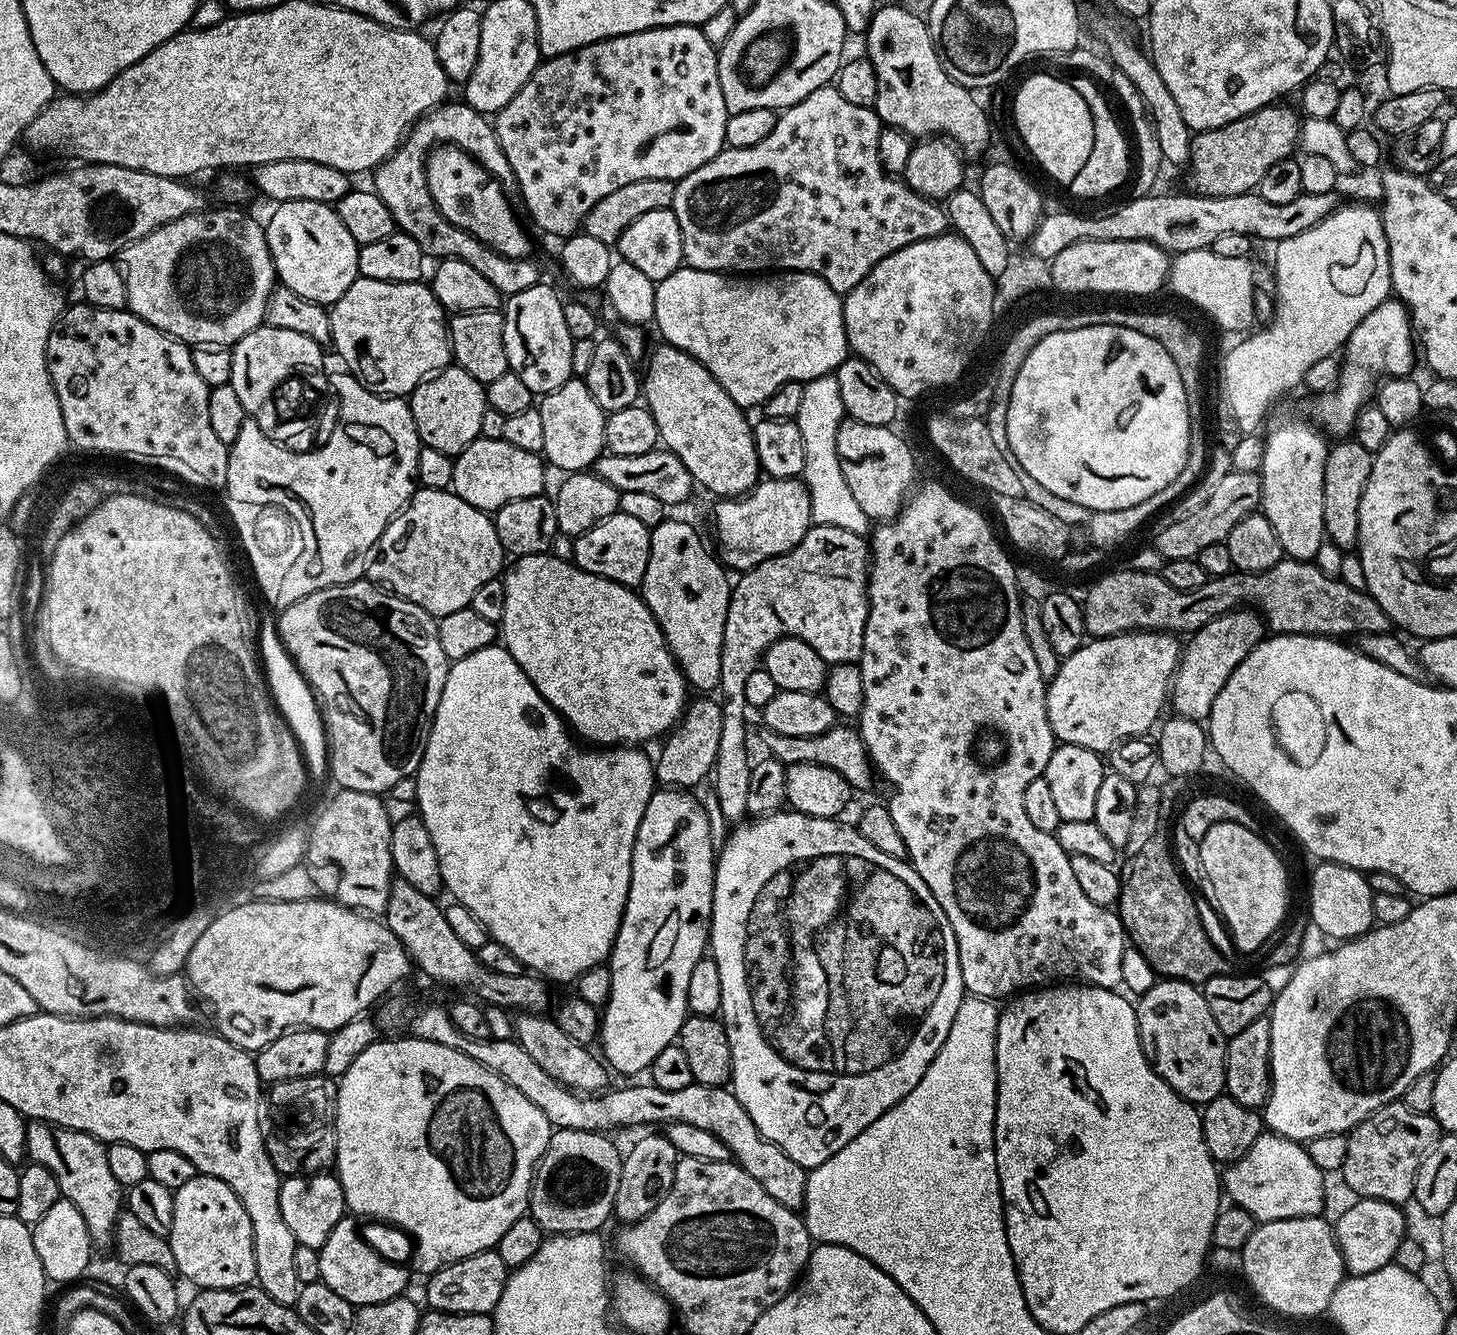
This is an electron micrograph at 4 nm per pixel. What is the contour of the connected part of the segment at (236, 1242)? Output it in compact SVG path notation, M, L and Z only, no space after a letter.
M197 1174L186 1186L175 1189L174 1226L167 1237L174 1250L176 1272L197 1284L197 1289L242 1288L256 1279L250 1214L234 1190L218 1178Z

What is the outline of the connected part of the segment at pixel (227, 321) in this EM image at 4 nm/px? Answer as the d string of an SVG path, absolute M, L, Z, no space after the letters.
M232 206L220 207L224 208L216 208L213 212L211 210L195 212L186 218L178 218L174 222L166 222L166 226L158 226L158 230L138 238L134 243L129 244L127 248L118 253L118 263L124 273L124 281L126 282L127 311L133 312L138 318L150 322L150 326L154 326L158 330L184 341L189 346L198 342L218 342L219 344L235 346L246 334L250 334L264 324L268 299L272 289L277 287L278 284L276 267L272 261L272 255L268 249L266 234L264 233L265 225L261 221L259 224L254 217L247 216L244 210L237 210Z

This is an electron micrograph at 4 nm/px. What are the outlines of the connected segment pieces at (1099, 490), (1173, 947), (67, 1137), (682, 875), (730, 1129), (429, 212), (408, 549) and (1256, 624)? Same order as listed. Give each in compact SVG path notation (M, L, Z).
M1094 322L1090 326L1082 326L1078 330L1058 330L1048 334L1026 354L1022 362L1022 370L1018 370L1018 378L1014 378L1014 388L1010 392L1010 404L1006 413L1006 433L1009 438L1009 453L1019 465L1021 472L1030 475L1050 490L1050 494L1058 494L1058 498L1066 498L1066 502L1078 502L1078 506L1086 506L1091 512L1126 510L1157 494L1169 486L1186 466L1191 440L1194 437L1192 420L1188 417L1190 405L1186 398L1186 390L1182 386L1182 374L1178 374L1178 366L1174 366L1174 358L1162 350L1154 338L1146 334L1138 334L1138 330L1130 330L1124 324Z
M1156 832L1138 854L1127 857L1123 861L1125 864L1119 865L1118 915L1131 947L1144 955L1157 974L1169 980L1184 980L1187 984L1202 986L1210 978L1225 975L1229 968L1200 921L1196 900L1176 869L1166 832Z
M43 1122L28 1124L28 1151L31 1163L49 1168L60 1187L60 1195L82 1214L86 1230L97 1249L108 1248L112 1242L112 1231L116 1229L116 1220L126 1204L125 1189L120 1187L118 1178L110 1171L106 1163L106 1145L96 1137L58 1128Z
M665 788L663 790L657 790L652 793L650 802L646 806L646 814L642 814L642 822L638 826L638 834L634 838L634 850L632 851L632 869L630 870L630 890L628 891L628 901L624 907L624 917L620 923L620 929L618 934L614 938L614 946L612 947L612 952L609 954L606 961L610 974L612 975L612 981L610 982L610 998L607 1004L603 1005L602 1008L602 1019L600 1022L600 1035L598 1037L599 1047L604 1047L603 1059L606 1061L608 1059L608 1064L616 1072L621 1072L624 1076L632 1076L635 1072L640 1072L643 1070L651 1069L654 1058L658 1058L658 1054L662 1054L662 1050L666 1050L666 1046L670 1046L680 1035L680 1027L684 1024L684 1021L688 1019L690 1013L688 1010L688 999L686 998L686 989L690 986L690 973L694 971L694 966L698 966L700 960L705 959L706 949L710 944L710 925L712 923L712 891L714 890L714 878L716 877L716 861L714 859L714 848L712 852L712 824L708 821L708 812L699 804L698 801L692 797L693 793L688 790L677 790L674 788Z
M391 1000L387 1001L389 1004L381 1010L380 1016L386 1027L396 1031L393 1033L407 1034L418 1040L438 1042L442 1046L450 1046L454 1050L474 1058L474 1062L486 1066L486 1070L494 1070L494 1074L498 1074L507 1084L522 1090L522 1094L526 1094L526 1098L530 1098L530 1102L534 1102L534 1106L538 1106L538 1110L542 1110L542 1114L546 1114L553 1129L569 1128L570 1130L607 1133L608 1127L628 1128L631 1124L667 1126L672 1122L686 1122L686 1126L698 1126L698 1130L706 1130L710 1134L714 1134L714 1138L723 1142L728 1147L731 1159L739 1164L742 1170L746 1170L746 1174L750 1174L750 1178L754 1178L754 1182L758 1182L766 1190L766 1194L770 1194L770 1198L782 1202L782 1206L787 1208L803 1209L808 1172L798 1162L794 1162L794 1158L790 1158L790 1154L786 1154L778 1146L774 1146L774 1142L770 1142L760 1133L758 1126L754 1126L754 1118L750 1118L750 1114L746 1114L746 1110L742 1106L742 1102L738 1102L735 1092L727 1087L715 1088L709 1084L693 1082L690 1086L684 1087L683 1090L671 1092L670 1090L662 1090L651 1082L645 1082L645 1084L636 1084L633 1088L616 1088L613 1092L602 1093L601 1096L588 1096L592 1094L581 1094L579 1091L564 1087L554 1078L550 1078L542 1070L542 1066L538 1066L538 1062L534 1062L534 1058L530 1058L530 1054L526 1054L526 1050L522 1050L522 1046L514 1038L511 1040L493 1040L491 1038L475 1040L462 1034L462 1030L458 1030L458 1026L454 1026L452 1013L447 1007L443 1008L440 1004L407 1004L404 1000Z
M445 102L436 108L431 108L409 128L403 142L371 173L371 187L378 194L378 198L386 202L397 229L410 234L410 238L414 238L414 242L422 246L425 257L436 256L435 258L446 260L461 260L474 266L474 270L478 270L482 278L487 278L490 286L494 286L494 290L498 290L504 298L518 294L522 290L530 290L530 286L541 283L542 280L538 265L531 264L531 259L528 258L515 260L495 252L466 230L454 226L441 214L430 194L430 186L426 182L429 152L433 152L441 144L457 146L496 144L493 121L485 113L474 110L469 104L463 102L452 103Z
M417 487L416 493L408 499L408 505L396 513L393 520L386 526L386 530L381 534L378 551L371 557L366 569L367 579L371 580L372 583L377 586L387 586L395 595L400 596L404 600L409 600L418 606L422 606L422 610L426 610L433 618L439 618L446 614L454 614L454 610L462 610L463 608L469 607L477 590L479 590L485 582L497 579L505 567L504 560L506 561L506 553L502 542L498 542L498 530L494 530L492 522L493 517L489 515L489 513L470 506L470 502L462 502L462 498L458 498L455 492L447 488L434 490L433 488Z
M1245 606L1234 612L1227 612L1202 626L1187 637L1180 654L1180 666L1170 689L1170 704L1175 715L1185 716L1188 720L1207 721L1212 713L1214 698L1222 694L1222 686L1234 674L1237 666L1243 662L1250 650L1266 639L1264 617L1259 612Z

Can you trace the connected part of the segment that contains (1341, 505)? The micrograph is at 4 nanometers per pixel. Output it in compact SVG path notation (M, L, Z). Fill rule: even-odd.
M1355 438L1341 439L1328 449L1322 482L1324 534L1329 541L1343 550L1355 549L1358 544L1358 506L1362 506L1362 494L1370 478L1373 455L1370 450L1358 446Z

